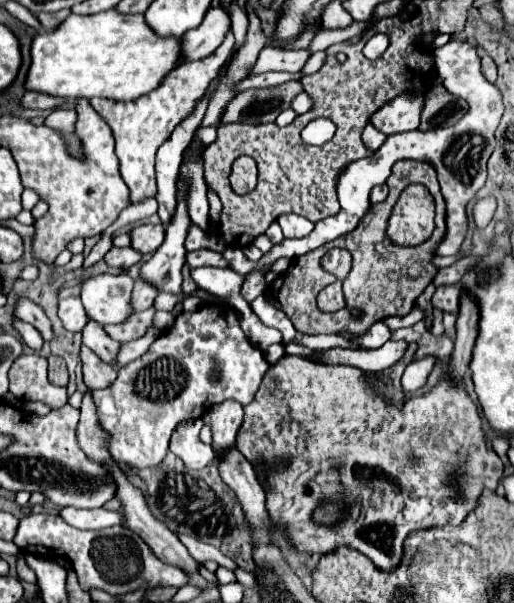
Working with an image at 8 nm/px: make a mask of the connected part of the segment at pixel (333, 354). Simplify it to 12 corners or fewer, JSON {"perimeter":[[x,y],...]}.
{"perimeter":[[405,340],[377,350],[323,350],[325,364],[351,364],[367,372],[397,364]]}

